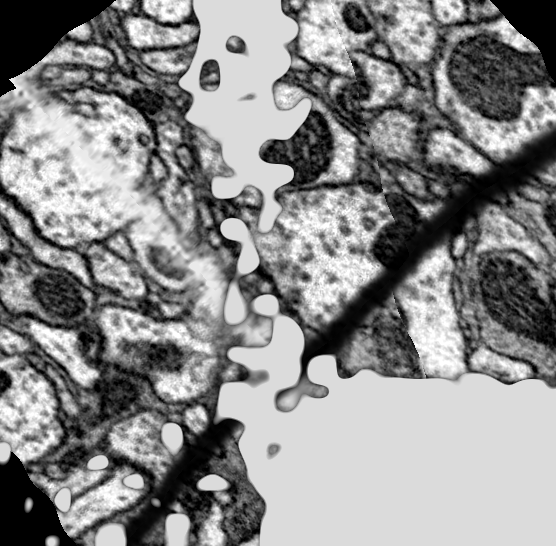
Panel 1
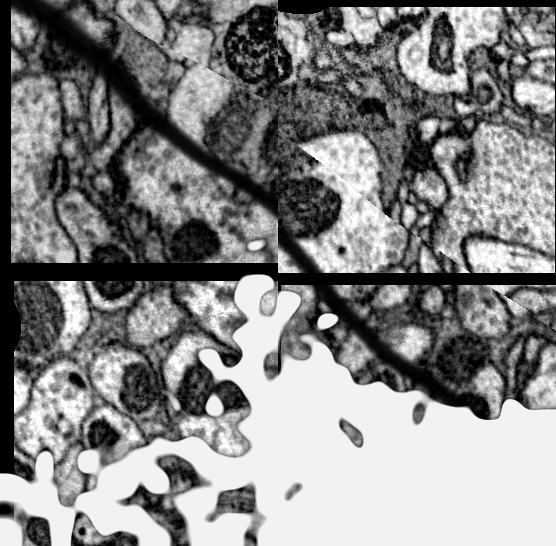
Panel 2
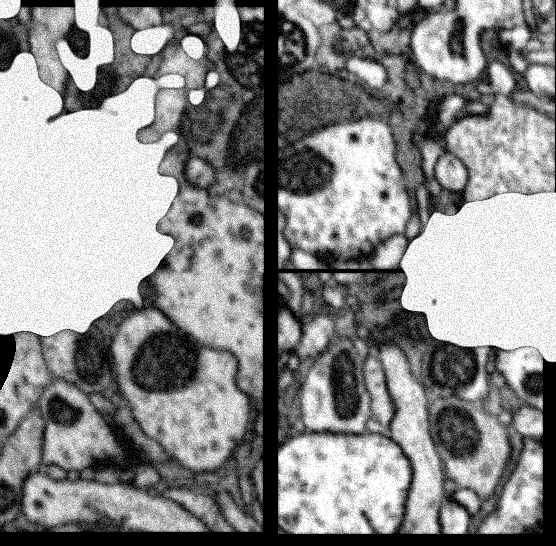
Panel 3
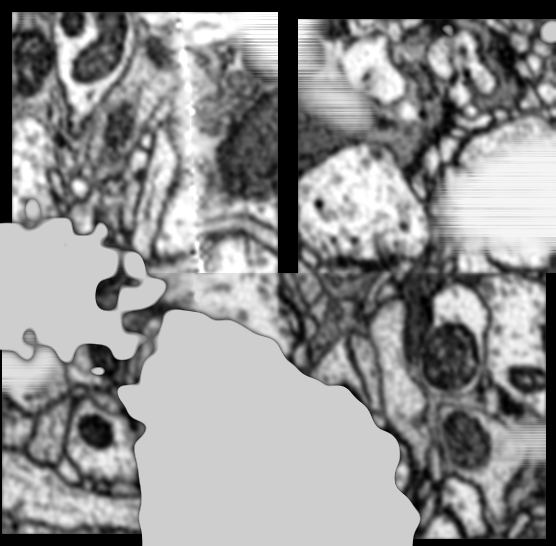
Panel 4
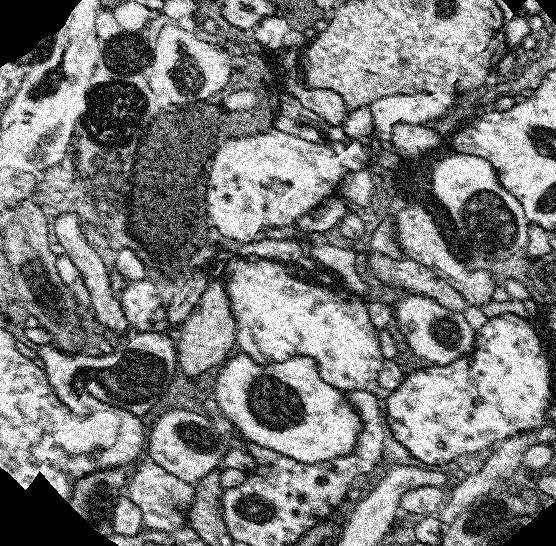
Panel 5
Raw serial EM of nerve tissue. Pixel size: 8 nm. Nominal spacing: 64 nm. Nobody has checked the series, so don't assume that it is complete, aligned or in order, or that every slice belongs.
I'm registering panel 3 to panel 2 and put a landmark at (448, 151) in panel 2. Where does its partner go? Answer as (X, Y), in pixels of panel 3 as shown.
(470, 136)

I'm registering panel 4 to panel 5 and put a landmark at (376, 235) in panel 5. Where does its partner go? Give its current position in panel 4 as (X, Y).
(353, 292)

